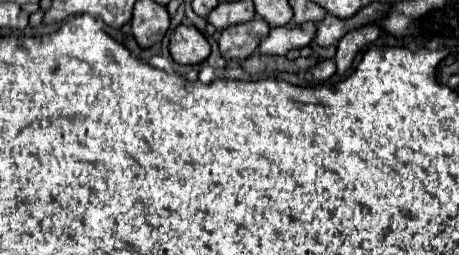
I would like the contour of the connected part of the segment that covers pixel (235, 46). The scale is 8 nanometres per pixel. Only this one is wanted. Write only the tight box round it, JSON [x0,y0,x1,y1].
[219,18,269,60]

